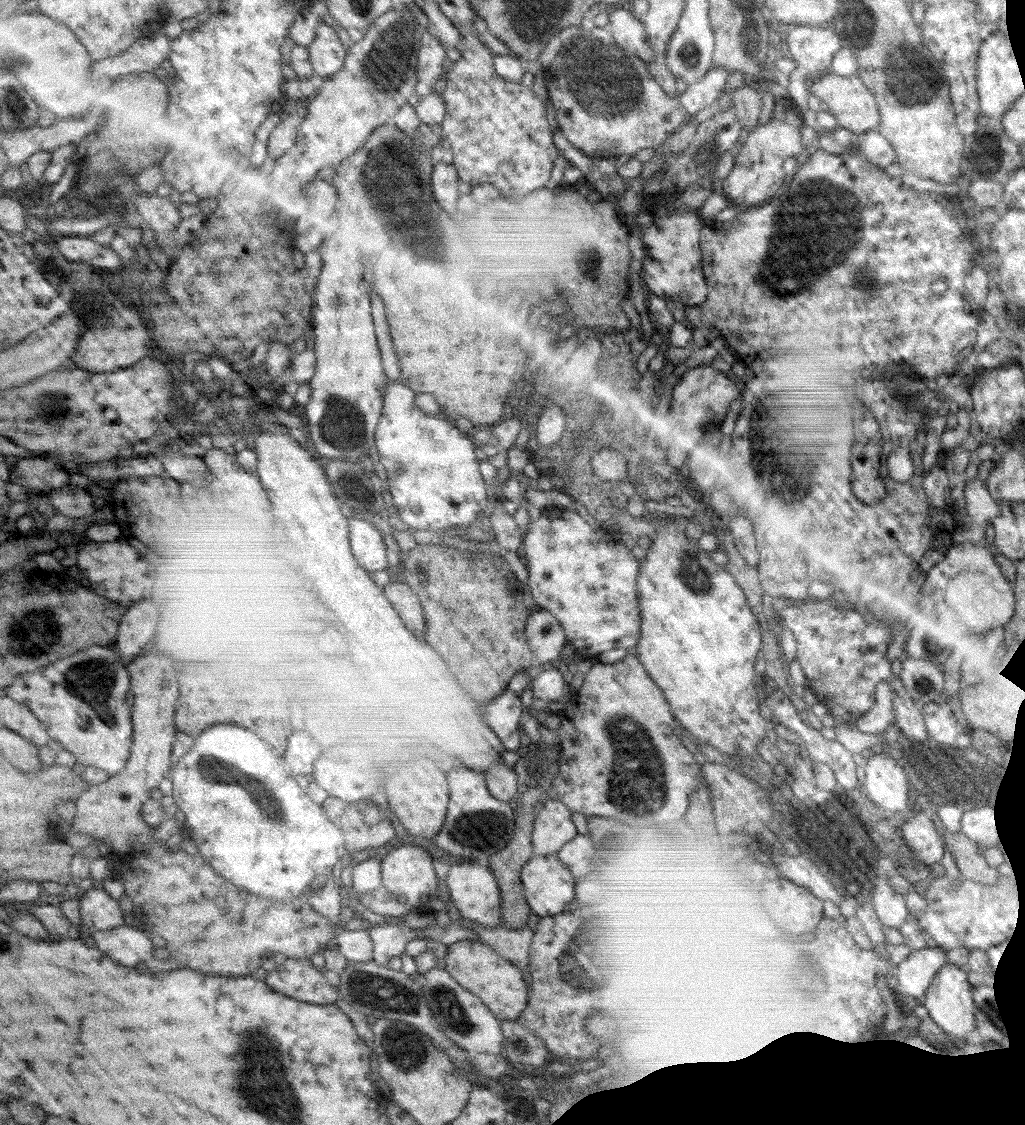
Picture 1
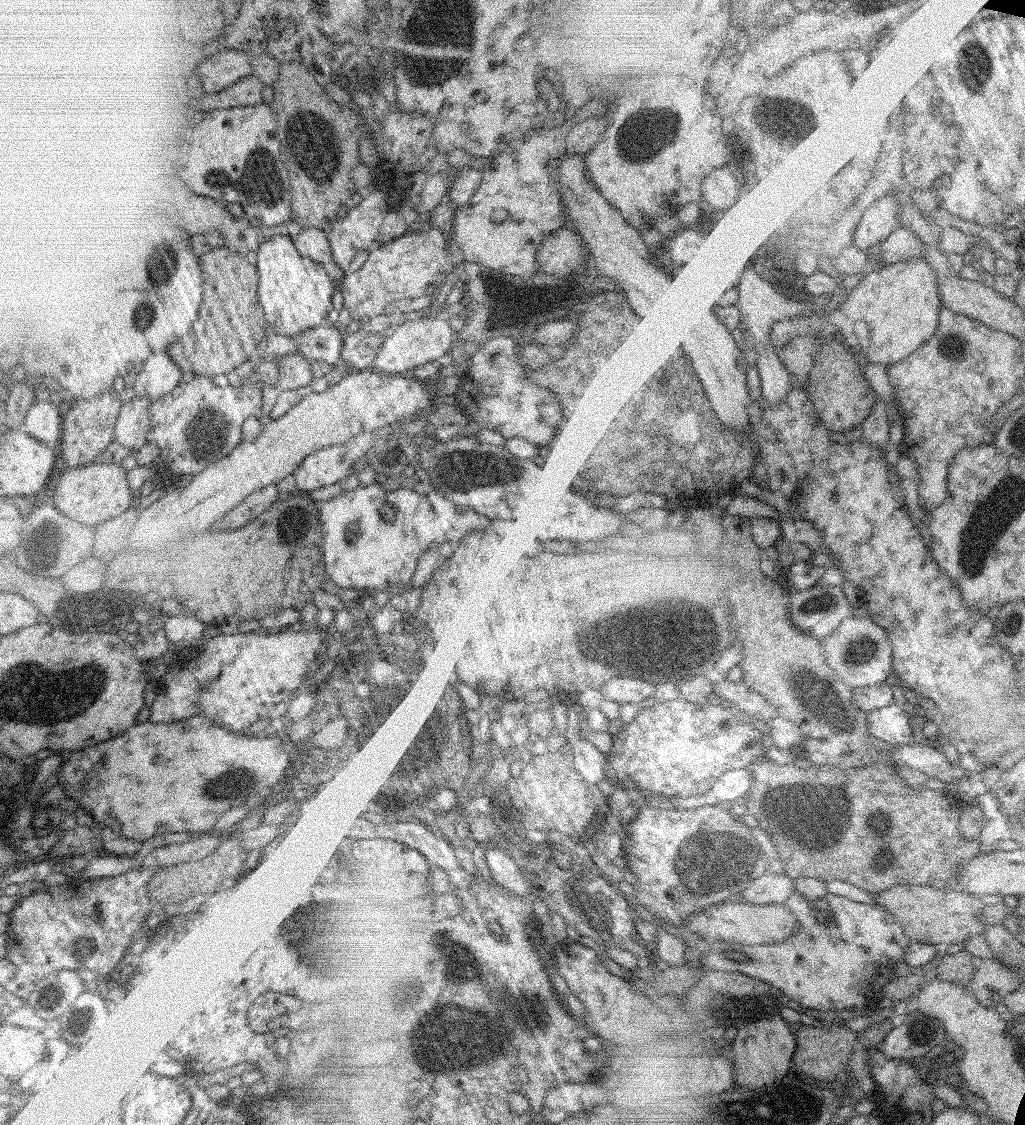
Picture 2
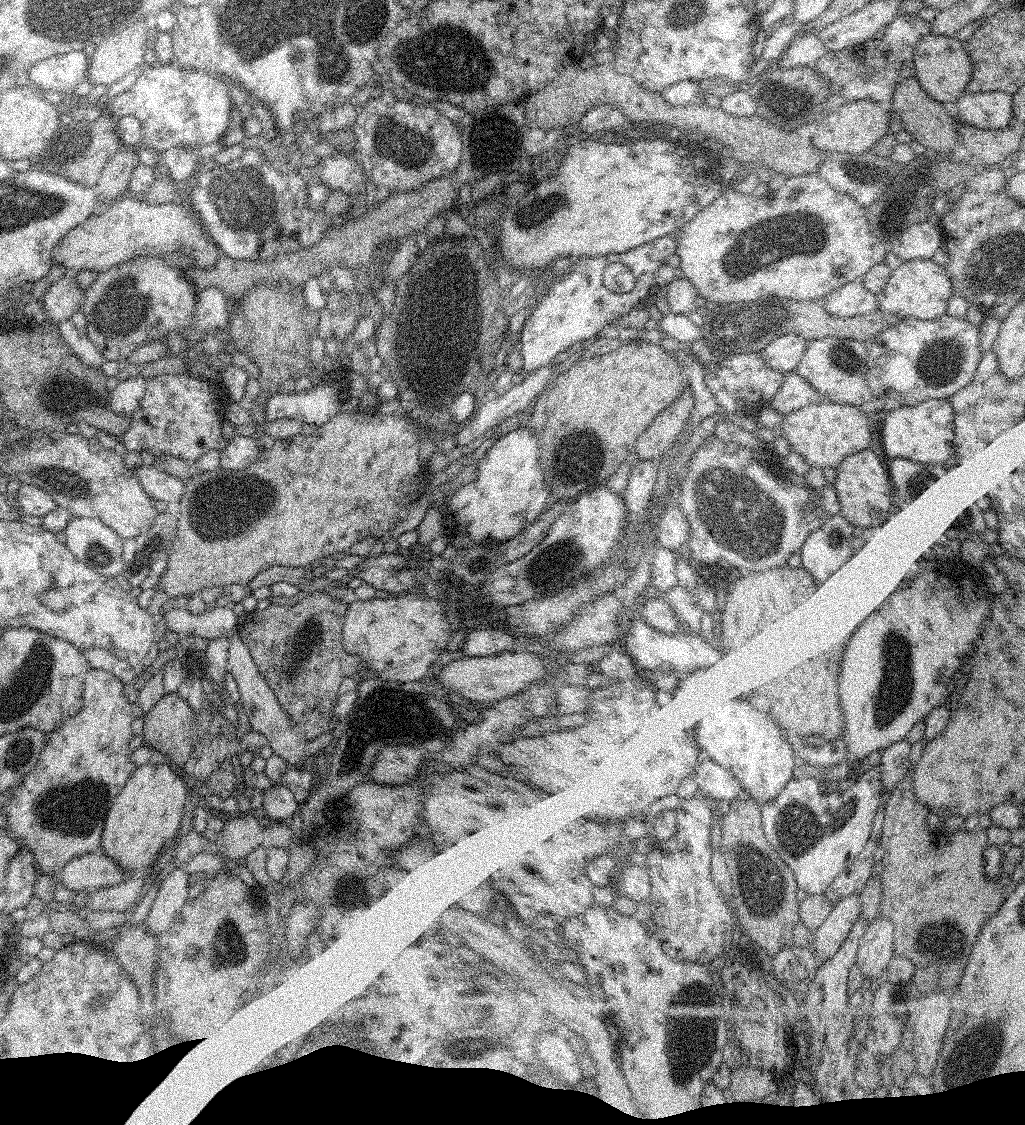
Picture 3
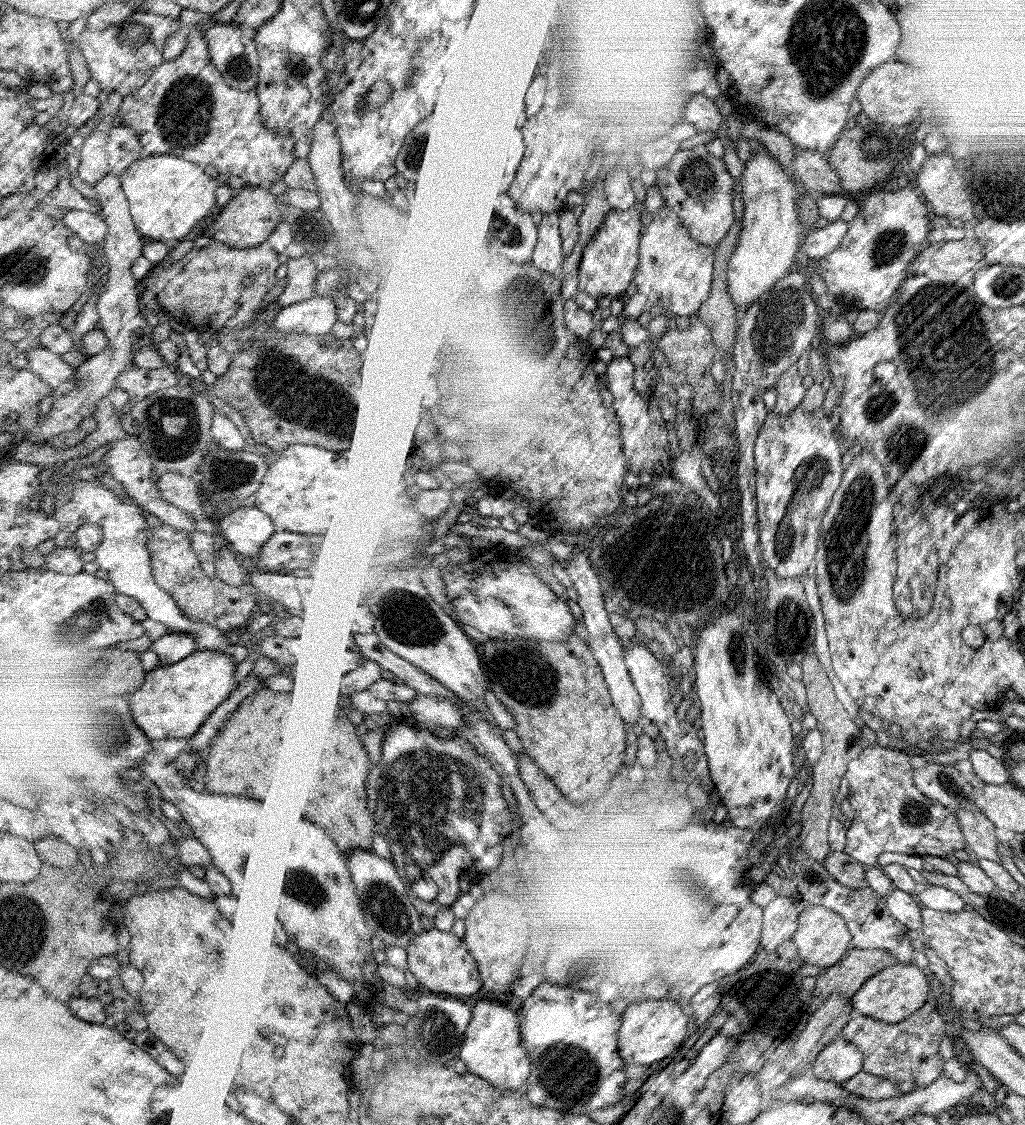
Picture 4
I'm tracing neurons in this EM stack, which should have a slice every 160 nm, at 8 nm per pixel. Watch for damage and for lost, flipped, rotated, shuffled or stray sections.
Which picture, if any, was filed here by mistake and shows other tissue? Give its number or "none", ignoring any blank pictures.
none

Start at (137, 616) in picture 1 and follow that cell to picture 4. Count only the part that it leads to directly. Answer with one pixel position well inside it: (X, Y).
(173, 648)

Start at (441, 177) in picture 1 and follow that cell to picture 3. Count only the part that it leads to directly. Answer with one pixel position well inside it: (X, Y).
(238, 453)

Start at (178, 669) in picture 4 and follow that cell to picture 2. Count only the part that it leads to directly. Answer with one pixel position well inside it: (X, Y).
(293, 294)

